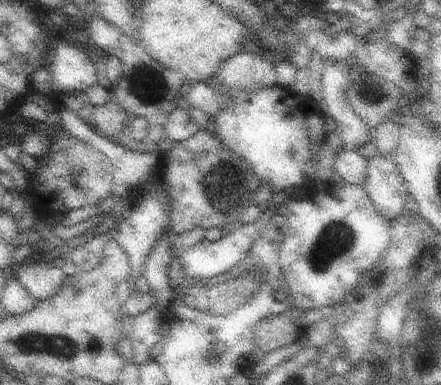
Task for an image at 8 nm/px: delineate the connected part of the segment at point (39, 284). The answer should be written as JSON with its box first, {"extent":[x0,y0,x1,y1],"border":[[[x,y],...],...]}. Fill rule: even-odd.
{"extent":[16,261,64,303],"border":[[[30,261],[22,265],[16,273],[16,279],[38,303],[62,291],[62,277],[64,275],[60,271],[60,263],[44,263],[44,261]]]}

